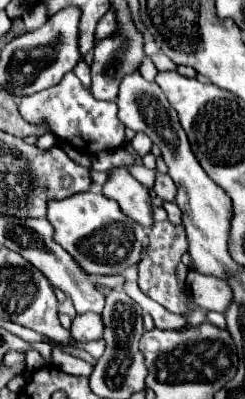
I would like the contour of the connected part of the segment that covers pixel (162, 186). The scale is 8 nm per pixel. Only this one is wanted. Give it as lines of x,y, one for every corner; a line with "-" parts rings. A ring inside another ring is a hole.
155,169
155,185
153,185
153,191
159,197
163,197
165,201
173,201
173,195
177,193
173,179
169,175
165,175
165,173
159,173
157,169

